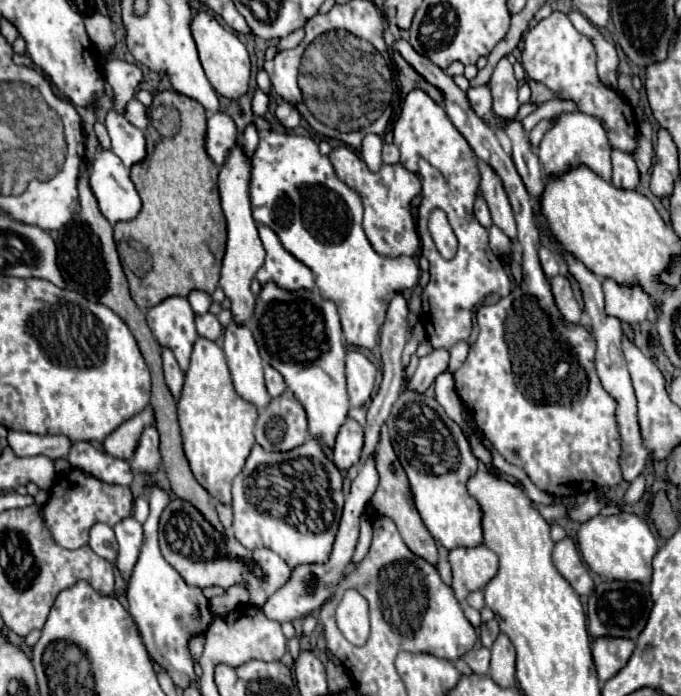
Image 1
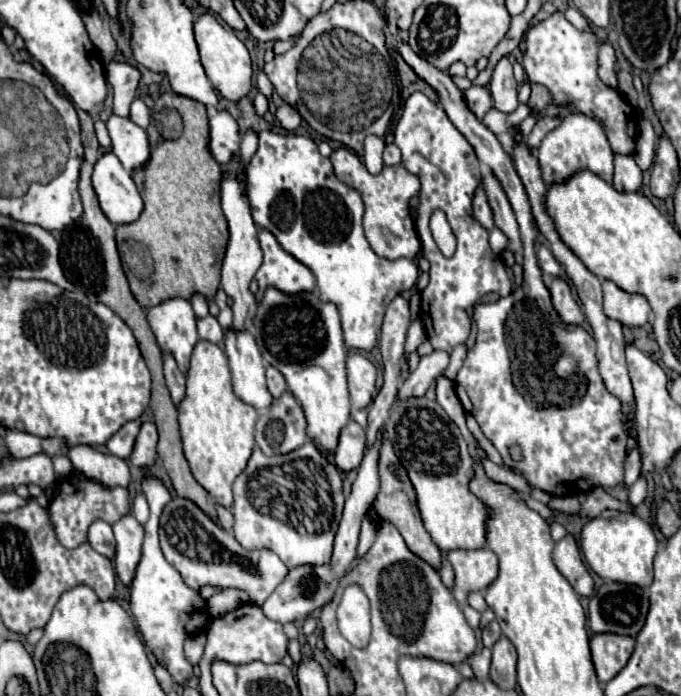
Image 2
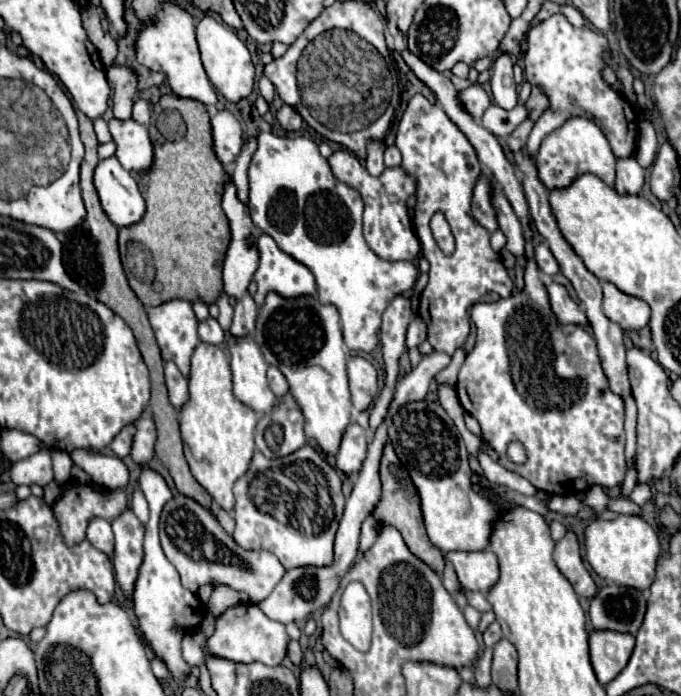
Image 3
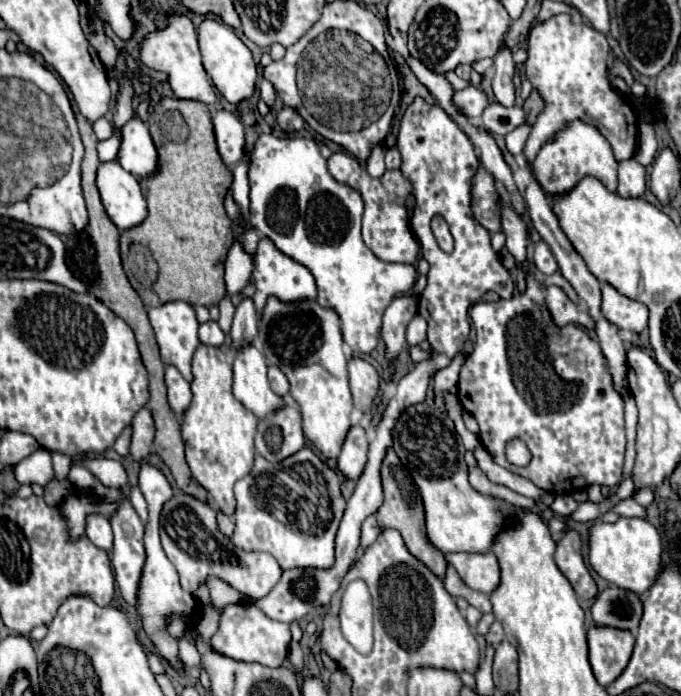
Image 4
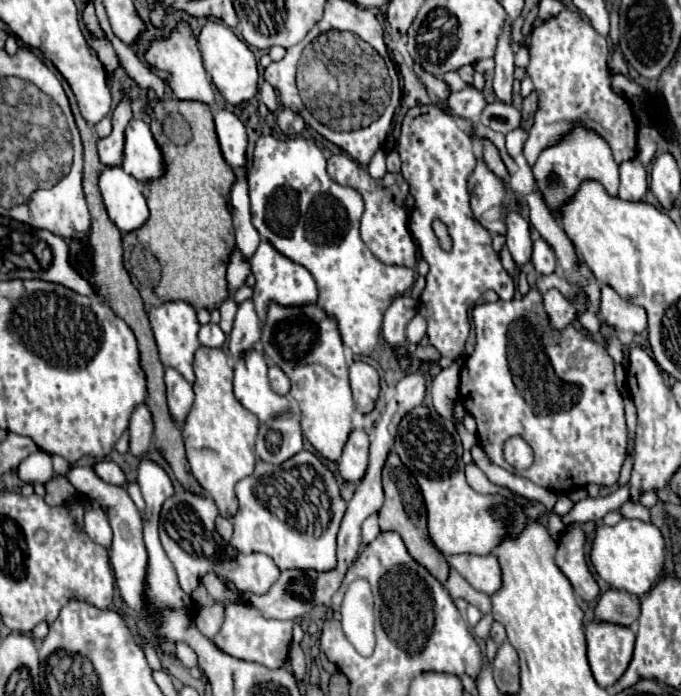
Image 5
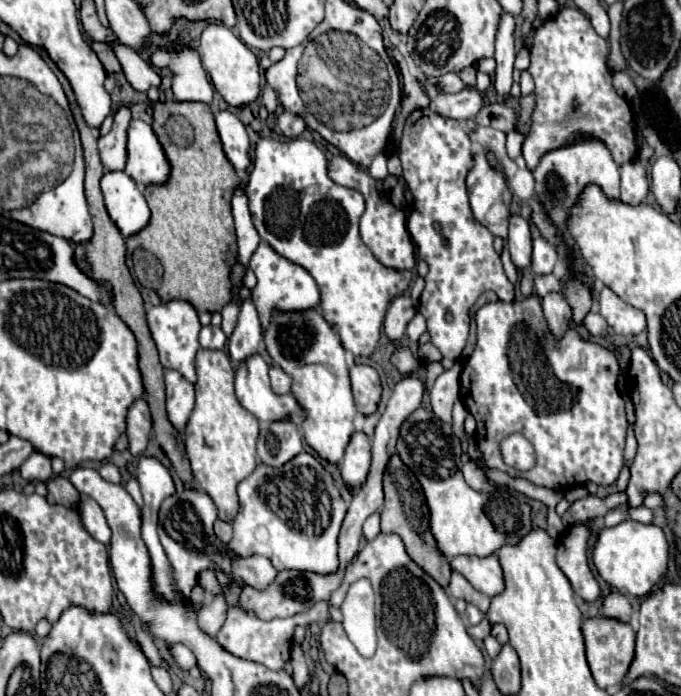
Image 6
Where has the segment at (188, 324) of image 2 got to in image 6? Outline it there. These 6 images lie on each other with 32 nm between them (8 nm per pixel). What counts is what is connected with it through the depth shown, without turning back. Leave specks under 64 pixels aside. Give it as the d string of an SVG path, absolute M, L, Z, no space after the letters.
M170 300L164 304L158 304L154 308L150 308L148 312L148 326L152 332L152 338L156 340L158 352L160 352L160 362L164 368L174 368L178 370L188 382L196 382L196 372L194 372L194 356L200 348L198 342L198 332L200 332L200 322L198 322L198 314L192 308L192 304L184 302L184 300Z

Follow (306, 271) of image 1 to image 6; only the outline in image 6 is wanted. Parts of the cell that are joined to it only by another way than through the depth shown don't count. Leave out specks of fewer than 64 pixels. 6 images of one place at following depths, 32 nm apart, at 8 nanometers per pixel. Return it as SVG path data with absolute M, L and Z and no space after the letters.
M260 242L258 250L254 252L254 256L250 260L250 270L258 278L258 284L252 290L252 302L258 310L262 326L268 324L268 316L272 314L272 308L280 308L280 310L316 308L318 302L320 302L320 292L318 292L318 286L316 286L314 278L302 266L298 266L298 264L286 260L284 256L280 256L266 242Z

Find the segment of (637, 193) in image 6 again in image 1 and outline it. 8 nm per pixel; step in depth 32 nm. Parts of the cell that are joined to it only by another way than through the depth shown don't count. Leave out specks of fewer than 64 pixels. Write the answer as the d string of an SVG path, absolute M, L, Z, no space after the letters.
M612 150L612 184L616 188L636 188L640 182L640 174L636 168L636 162L632 154L622 152L622 150Z

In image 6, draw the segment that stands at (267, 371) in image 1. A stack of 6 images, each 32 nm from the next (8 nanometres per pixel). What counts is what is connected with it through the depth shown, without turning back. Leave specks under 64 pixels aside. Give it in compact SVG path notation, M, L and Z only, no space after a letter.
M270 366L270 380L272 380L272 390L276 394L288 394L290 392L292 380L280 366Z

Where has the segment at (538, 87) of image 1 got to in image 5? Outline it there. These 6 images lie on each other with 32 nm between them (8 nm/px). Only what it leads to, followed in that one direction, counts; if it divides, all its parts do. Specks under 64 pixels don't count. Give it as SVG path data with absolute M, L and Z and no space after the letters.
M532 92L532 94L524 100L524 104L522 104L522 126L524 126L526 130L532 126L536 110L538 110L538 96L536 96L536 92Z

